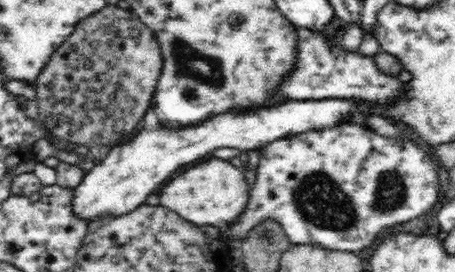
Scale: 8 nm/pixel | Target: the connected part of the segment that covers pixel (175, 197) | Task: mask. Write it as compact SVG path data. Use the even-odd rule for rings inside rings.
M210 159L172 179L160 191L160 205L180 213L184 219L196 225L213 225L223 230L247 206L249 202L247 189L244 173L240 169L232 167L228 161Z

